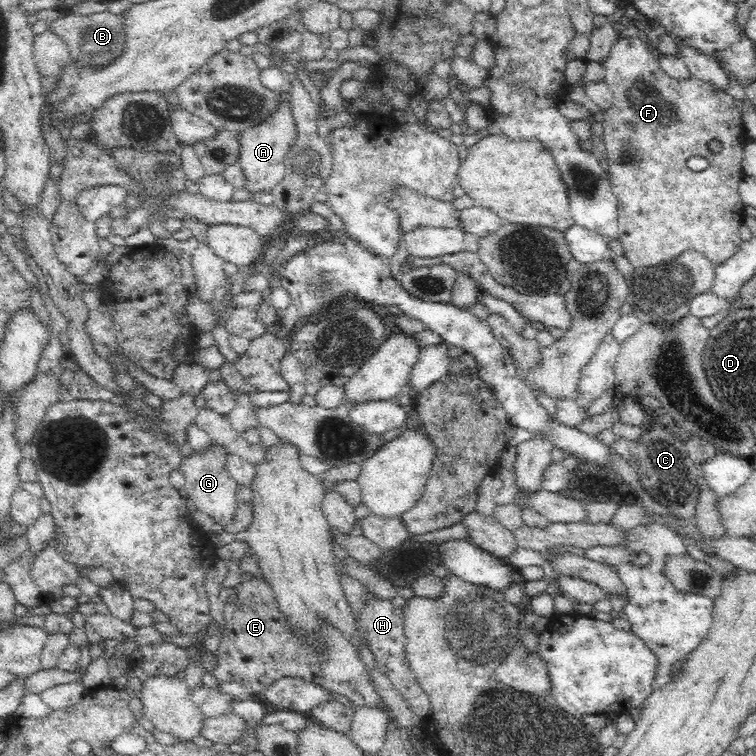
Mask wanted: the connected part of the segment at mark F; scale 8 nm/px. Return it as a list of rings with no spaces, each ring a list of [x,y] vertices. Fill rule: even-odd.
[[[619,37],[610,50],[608,58],[602,63],[605,67],[605,77],[603,81],[608,84],[610,90],[613,92],[612,103],[608,109],[604,110],[603,127],[604,137],[603,141],[606,149],[606,160],[608,160],[607,173],[612,185],[615,198],[618,199],[618,240],[623,246],[625,256],[629,262],[636,267],[656,266],[674,260],[679,254],[685,250],[696,251],[708,258],[714,266],[728,260],[738,249],[742,242],[740,235],[740,228],[742,228],[744,220],[744,207],[739,190],[739,184],[742,182],[745,172],[742,168],[743,159],[743,144],[747,138],[747,131],[743,126],[741,119],[741,103],[730,95],[728,91],[722,89],[714,89],[712,85],[698,79],[698,77],[690,75],[689,78],[684,80],[676,80],[668,74],[664,73],[658,65],[659,58],[654,56],[652,50],[649,49],[649,44],[642,41],[640,38],[633,37]],[[710,140],[720,140],[723,144],[723,149],[719,153],[712,153],[708,149],[708,142]],[[690,156],[704,156],[708,159],[709,166],[702,170],[702,172],[692,171],[687,165],[686,161]]]

